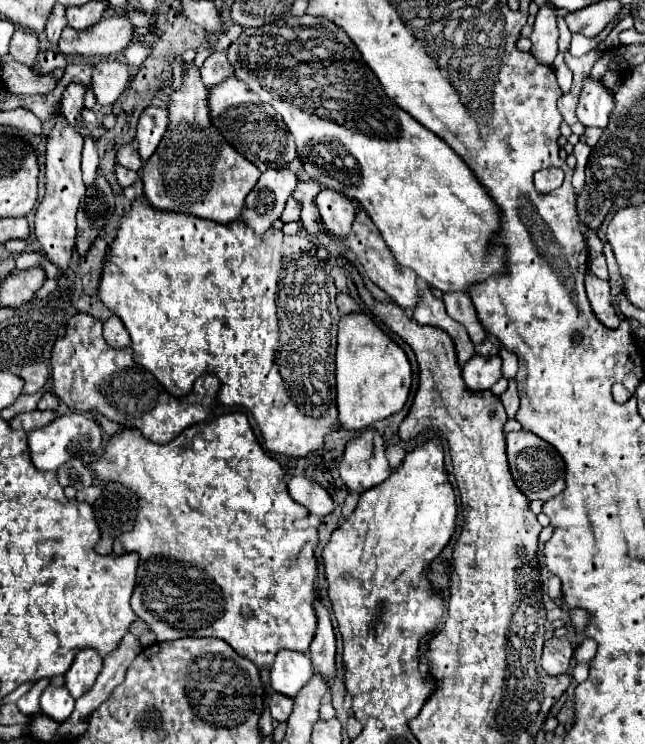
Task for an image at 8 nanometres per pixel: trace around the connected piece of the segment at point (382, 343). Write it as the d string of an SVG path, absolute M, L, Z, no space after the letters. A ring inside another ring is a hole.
M348 314L338 322L336 348L336 404L344 430L362 430L372 422L388 418L404 408L412 384L412 366L406 352L378 328L378 324L360 314Z

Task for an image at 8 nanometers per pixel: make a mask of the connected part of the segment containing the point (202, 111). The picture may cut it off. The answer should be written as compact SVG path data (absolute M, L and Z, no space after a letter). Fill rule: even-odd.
M188 64L182 86L168 102L170 126L166 136L142 170L144 196L160 212L182 212L218 224L230 224L238 220L244 198L258 182L260 170L234 152L234 148L226 146L226 140L214 132L206 112L206 92L208 88L200 82L200 72Z

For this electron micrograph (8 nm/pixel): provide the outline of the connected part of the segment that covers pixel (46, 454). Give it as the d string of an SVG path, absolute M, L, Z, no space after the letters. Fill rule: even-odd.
M76 412L58 416L50 424L28 434L28 448L30 448L32 464L40 470L58 470L60 464L66 464L70 458L80 458L84 454L98 452L100 446L102 446L100 426L92 418L84 414L76 414Z

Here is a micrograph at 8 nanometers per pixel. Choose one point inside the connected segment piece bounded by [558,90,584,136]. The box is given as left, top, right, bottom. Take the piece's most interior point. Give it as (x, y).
(568, 102)

